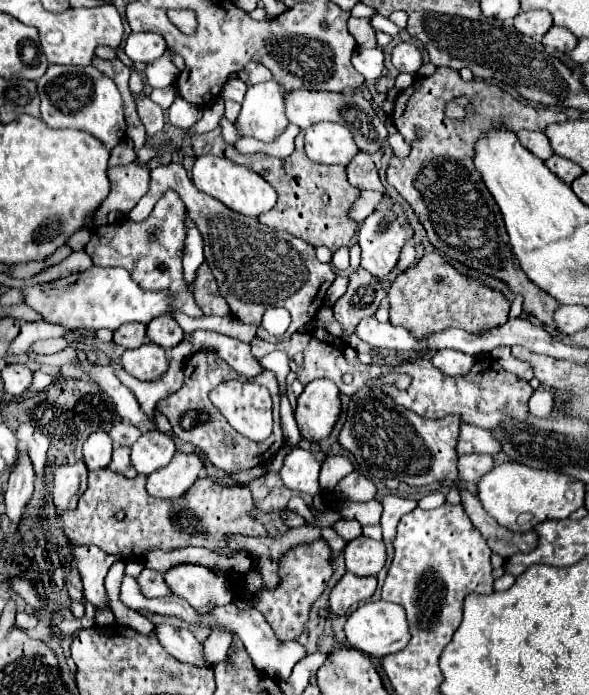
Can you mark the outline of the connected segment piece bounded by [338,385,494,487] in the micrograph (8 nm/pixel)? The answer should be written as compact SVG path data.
M368 385L350 397L346 423L338 435L338 443L348 453L352 453L354 469L372 481L384 481L394 477L402 483L408 483L410 487L430 485L444 479L460 483L478 483L480 477L494 467L492 457L484 453L472 453L460 455L458 459L458 429L460 419L456 415L448 415L442 419L424 419L398 405L380 387Z

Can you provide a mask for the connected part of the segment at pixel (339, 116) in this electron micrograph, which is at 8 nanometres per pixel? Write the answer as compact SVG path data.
M292 91L292 93L286 93L286 117L290 123L298 125L300 129L308 129L310 125L320 121L336 121L348 127L360 151L366 151L370 155L380 151L380 147L388 139L388 129L382 117L374 111L372 103L358 93L348 97L344 93L330 93L330 91Z

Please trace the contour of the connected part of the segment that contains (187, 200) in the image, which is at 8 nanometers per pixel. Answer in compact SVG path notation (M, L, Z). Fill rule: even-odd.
M168 163L160 165L152 171L150 191L136 203L136 207L128 213L132 221L144 221L162 191L176 191L188 209L188 219L194 221L202 239L204 239L204 255L206 263L210 265L220 295L228 301L232 309L232 317L242 323L256 323L260 325L262 315L270 307L284 307L292 315L292 323L282 337L270 335L266 329L258 327L258 337L270 343L278 343L280 339L290 339L292 333L302 327L310 325L318 313L318 309L326 301L326 289L334 281L334 271L330 263L320 263L314 255L314 247L290 233L280 233L276 229L264 227L254 217L244 217L210 195L204 195L194 187L188 179L186 169L182 163Z

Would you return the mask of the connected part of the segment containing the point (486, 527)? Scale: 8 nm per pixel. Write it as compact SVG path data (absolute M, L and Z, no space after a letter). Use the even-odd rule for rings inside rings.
M460 489L460 499L462 499L462 507L464 507L466 515L470 517L472 525L486 539L488 547L494 553L498 553L500 557L508 559L514 553L536 549L538 535L534 531L512 533L512 531L500 527L496 521L490 519L490 515L484 511L484 507L480 507L480 499L476 495L472 495L468 489Z

